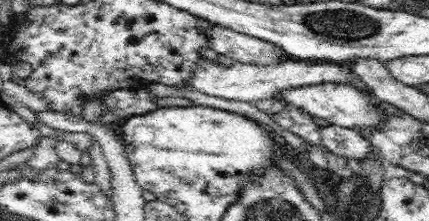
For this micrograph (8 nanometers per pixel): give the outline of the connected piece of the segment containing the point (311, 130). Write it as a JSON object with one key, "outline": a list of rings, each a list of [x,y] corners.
{"outline":[[[286,106],[282,111],[271,115],[271,118],[282,128],[298,135],[306,142],[314,145],[321,144],[319,133],[320,126],[314,123],[312,115],[298,107]]]}

